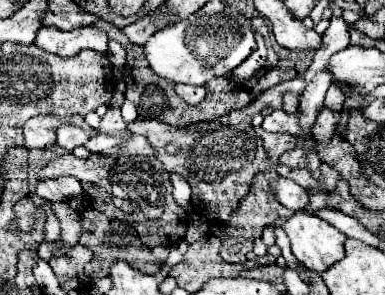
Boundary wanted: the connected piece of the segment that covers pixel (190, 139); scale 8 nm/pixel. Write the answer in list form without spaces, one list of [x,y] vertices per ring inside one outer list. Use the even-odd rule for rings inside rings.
[[[231,110],[217,120],[191,124],[183,130],[171,128],[153,118],[139,118],[131,124],[131,132],[145,134],[151,146],[157,150],[157,160],[165,164],[165,170],[183,176],[191,184],[193,210],[213,222],[229,222],[231,214],[239,208],[243,194],[251,190],[255,174],[267,172],[267,152],[263,150],[261,138],[255,136],[247,110]],[[167,142],[179,144],[181,152],[175,156],[167,154]]]

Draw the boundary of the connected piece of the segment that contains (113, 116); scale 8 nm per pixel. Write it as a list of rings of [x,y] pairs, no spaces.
[[[109,108],[107,114],[101,120],[101,126],[95,132],[97,134],[121,134],[121,132],[125,132],[125,128],[127,128],[127,124],[121,116],[121,110],[119,108]]]

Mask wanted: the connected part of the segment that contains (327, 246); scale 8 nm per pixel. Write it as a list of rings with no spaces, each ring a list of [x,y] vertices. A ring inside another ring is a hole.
[[[305,210],[295,212],[281,228],[291,240],[293,256],[309,270],[321,274],[345,256],[343,242],[347,236]]]

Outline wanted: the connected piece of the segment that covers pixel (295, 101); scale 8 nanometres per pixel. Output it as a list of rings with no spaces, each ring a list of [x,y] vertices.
[[[285,92],[285,96],[283,96],[283,110],[285,110],[287,114],[295,114],[295,112],[299,110],[299,100],[301,100],[299,94]]]

